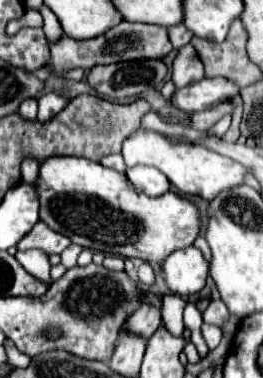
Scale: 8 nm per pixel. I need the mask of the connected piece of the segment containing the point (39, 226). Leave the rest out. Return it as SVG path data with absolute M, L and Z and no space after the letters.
M36 222L32 232L28 232L28 236L24 236L18 242L18 250L44 250L46 254L60 254L64 248L70 246L70 240L54 230L50 230L44 222Z

